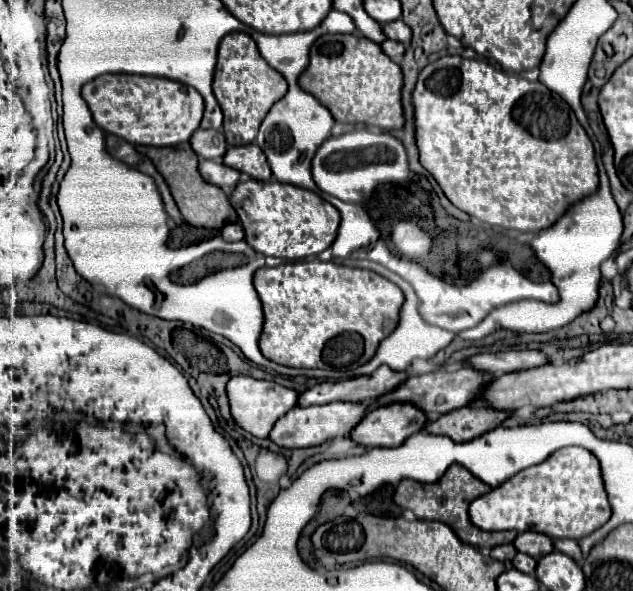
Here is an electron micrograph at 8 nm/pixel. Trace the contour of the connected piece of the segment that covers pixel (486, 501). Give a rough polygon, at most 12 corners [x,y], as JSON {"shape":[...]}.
{"shape":[[554,451],[474,499],[484,531],[582,539],[610,519],[600,465]]}

